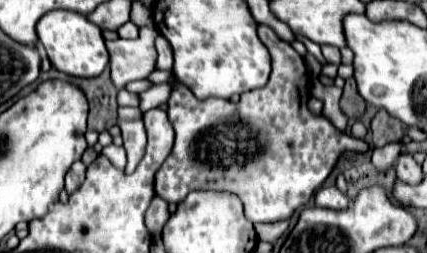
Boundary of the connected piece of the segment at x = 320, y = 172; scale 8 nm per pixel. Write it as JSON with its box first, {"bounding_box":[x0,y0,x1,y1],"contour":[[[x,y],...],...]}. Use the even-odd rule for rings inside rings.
{"bounding_box":[156,26,368,222],"contour":[[[258,26],[258,38],[262,40],[262,44],[268,48],[268,52],[272,56],[272,74],[270,74],[270,80],[264,88],[244,92],[238,104],[234,104],[230,100],[222,100],[222,98],[198,100],[198,98],[194,98],[190,88],[184,86],[182,82],[178,82],[174,76],[168,80],[168,84],[172,86],[172,94],[168,98],[166,112],[168,112],[172,126],[174,126],[176,142],[174,142],[172,154],[166,158],[166,162],[162,164],[162,168],[156,174],[156,194],[162,200],[178,204],[188,196],[188,192],[194,192],[194,190],[230,192],[242,200],[246,218],[250,222],[290,220],[298,208],[302,208],[310,202],[314,192],[324,184],[324,180],[334,170],[340,156],[344,156],[348,152],[352,152],[352,154],[366,154],[368,152],[368,144],[364,140],[342,134],[340,130],[336,130],[334,124],[328,122],[326,116],[310,112],[310,108],[308,108],[310,78],[308,78],[304,58],[288,42],[280,40],[270,26]],[[228,118],[240,120],[242,124],[248,126],[246,128],[248,138],[246,138],[246,134],[240,134],[240,142],[244,142],[240,146],[242,154],[234,156],[238,162],[232,162],[232,164],[224,162],[224,154],[222,154],[224,130],[220,130],[220,124]]]}

